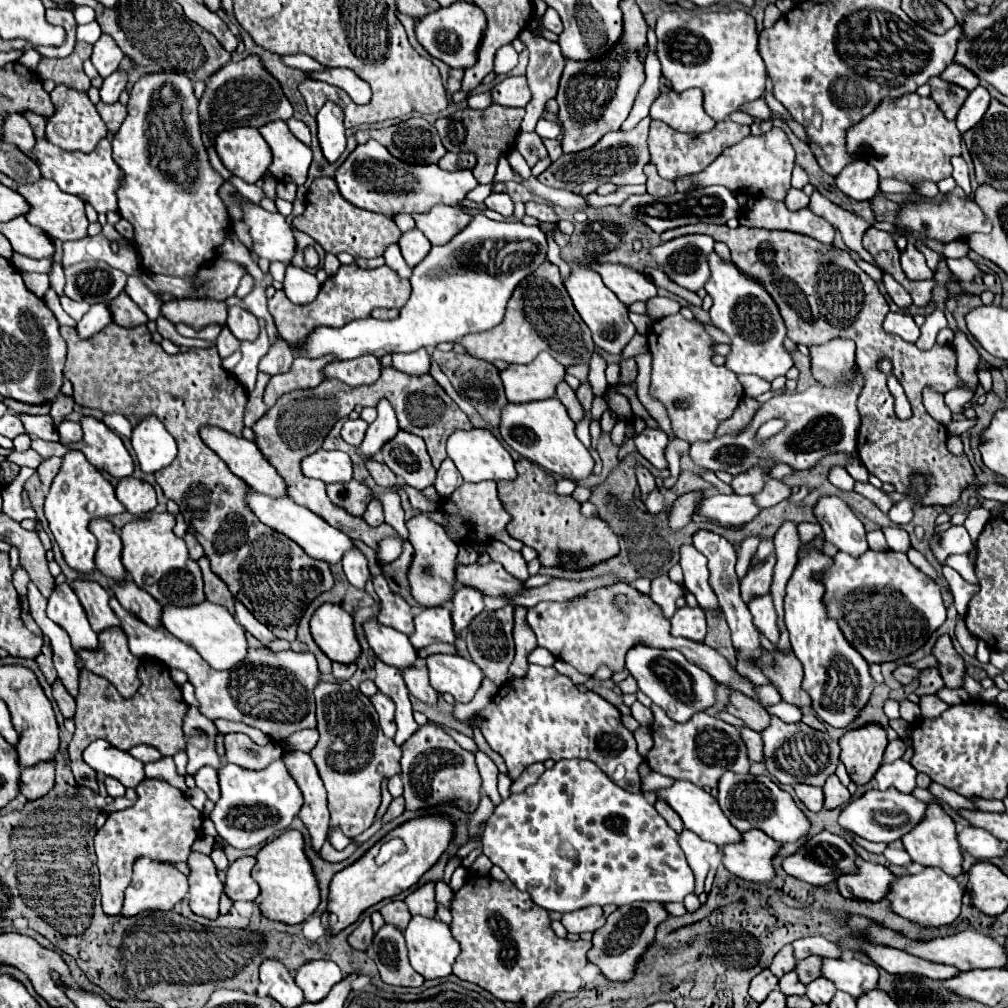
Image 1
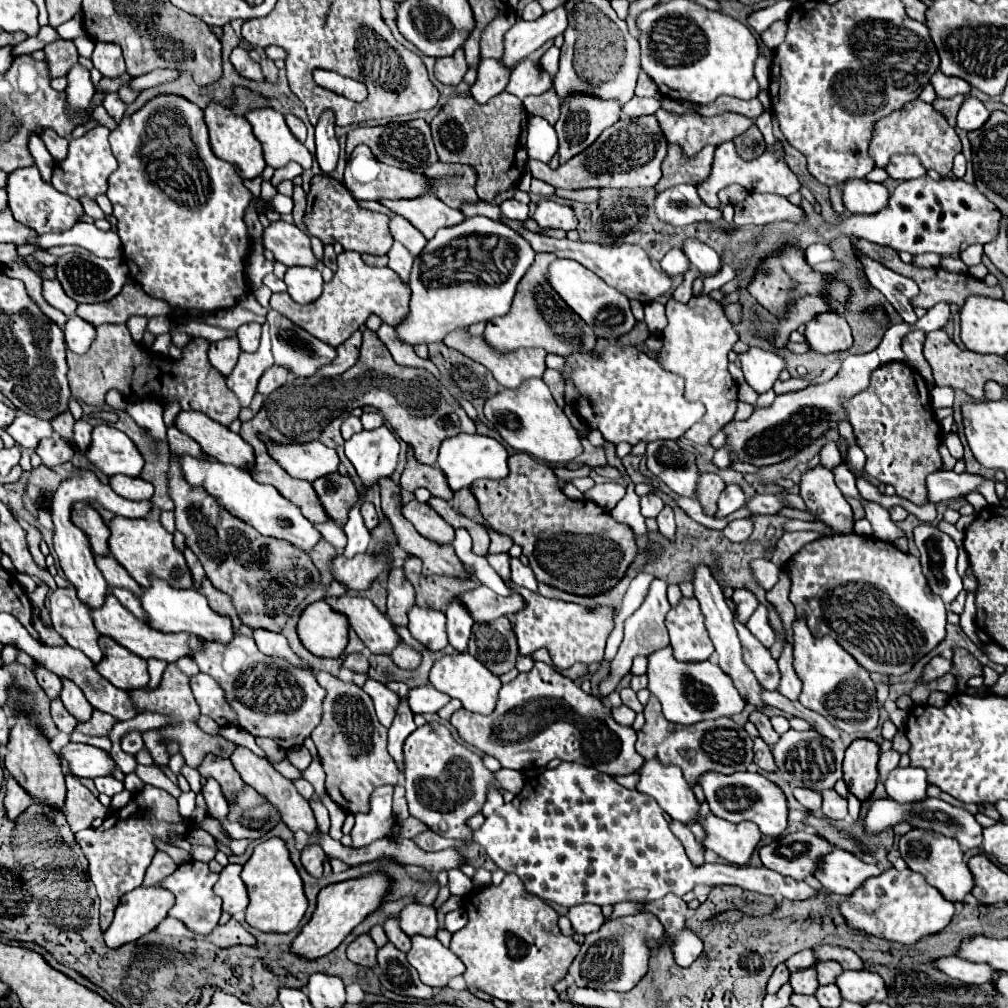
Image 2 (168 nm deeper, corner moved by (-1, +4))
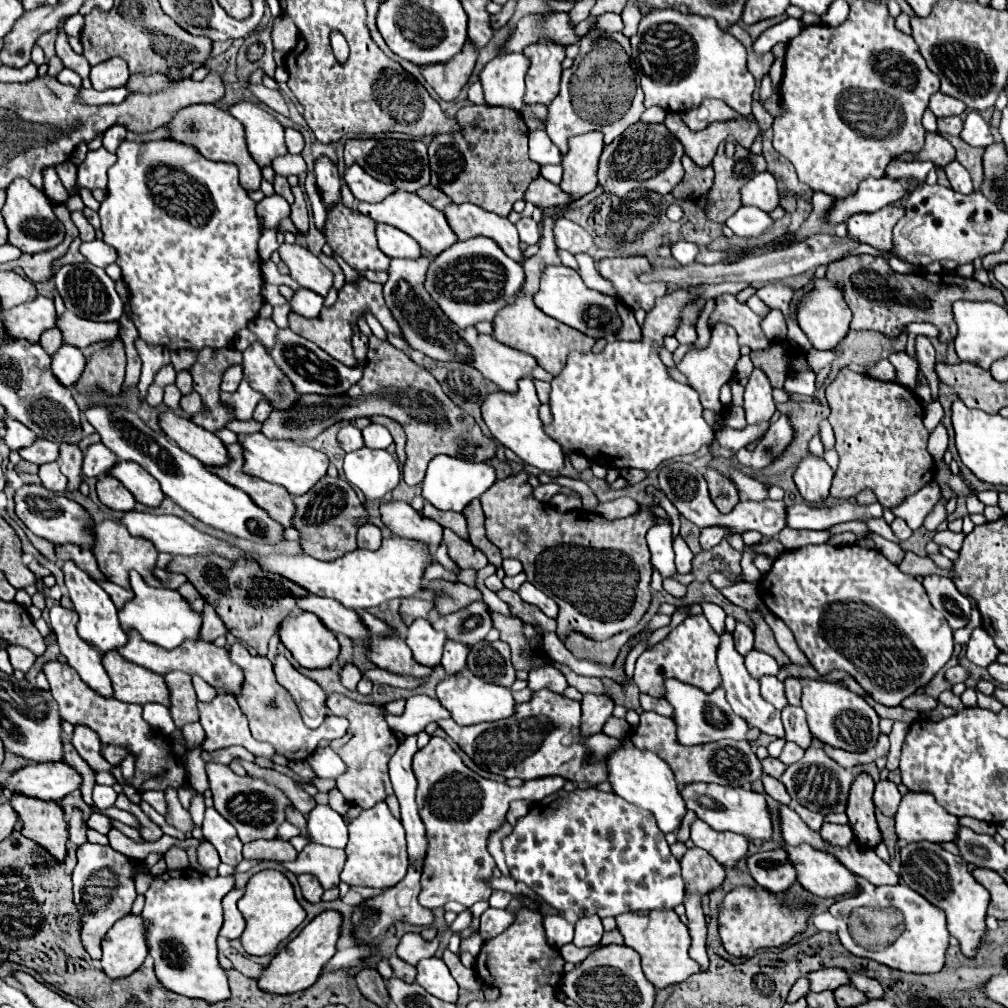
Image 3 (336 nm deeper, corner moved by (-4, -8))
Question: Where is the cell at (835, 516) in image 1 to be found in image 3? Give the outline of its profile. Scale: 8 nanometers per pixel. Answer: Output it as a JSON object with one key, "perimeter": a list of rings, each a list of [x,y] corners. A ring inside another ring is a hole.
{"perimeter":[[[808,454],[794,472],[794,482],[802,494],[802,498],[810,504],[820,504],[830,496],[830,484],[834,478],[834,470],[822,460]]]}

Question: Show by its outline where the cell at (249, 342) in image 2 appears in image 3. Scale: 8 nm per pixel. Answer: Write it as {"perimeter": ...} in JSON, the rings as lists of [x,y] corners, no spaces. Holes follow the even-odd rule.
{"perimeter":[[[252,342],[244,352],[244,376],[252,384],[252,388],[264,392],[264,396],[272,402],[274,408],[290,408],[298,400],[290,380],[280,372],[274,364],[272,356],[260,342]]]}

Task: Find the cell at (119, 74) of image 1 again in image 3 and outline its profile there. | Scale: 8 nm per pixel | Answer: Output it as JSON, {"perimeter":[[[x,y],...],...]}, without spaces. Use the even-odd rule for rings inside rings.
{"perimeter":[[[114,124],[104,132],[104,148],[108,148],[110,152],[116,152],[116,148],[120,146],[120,142],[126,138],[126,126]]]}

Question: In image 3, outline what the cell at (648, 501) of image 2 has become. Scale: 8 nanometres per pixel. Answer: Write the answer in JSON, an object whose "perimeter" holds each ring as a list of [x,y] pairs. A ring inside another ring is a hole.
{"perimeter":[[[654,524],[648,530],[648,548],[652,552],[652,564],[660,570],[662,578],[668,578],[676,572],[674,568],[674,550],[672,550],[672,528],[668,524]]]}

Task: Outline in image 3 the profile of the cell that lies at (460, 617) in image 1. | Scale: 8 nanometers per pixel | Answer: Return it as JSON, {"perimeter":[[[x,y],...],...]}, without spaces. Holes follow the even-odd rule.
{"perimeter":[[[446,640],[444,654],[442,654],[442,666],[446,668],[448,674],[456,674],[466,666],[466,656],[468,656],[468,646],[466,644]]]}

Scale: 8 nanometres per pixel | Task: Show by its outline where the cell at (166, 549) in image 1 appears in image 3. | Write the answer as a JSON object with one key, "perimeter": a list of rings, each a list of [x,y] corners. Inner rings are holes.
{"perimeter":[[[100,522],[100,524],[94,524],[92,526],[94,534],[96,534],[96,544],[92,548],[96,560],[98,560],[98,566],[102,570],[102,574],[122,586],[122,588],[130,588],[130,580],[128,580],[128,572],[130,570],[136,570],[140,576],[144,576],[144,580],[148,580],[148,584],[156,586],[156,588],[164,588],[164,582],[158,580],[152,570],[156,568],[156,560],[158,560],[158,550],[156,546],[150,542],[150,540],[144,540],[144,538],[136,538],[136,536],[130,536],[128,530],[120,524],[120,522]]]}

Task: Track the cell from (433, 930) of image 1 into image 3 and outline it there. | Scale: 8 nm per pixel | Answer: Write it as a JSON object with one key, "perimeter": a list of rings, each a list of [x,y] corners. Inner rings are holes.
{"perimeter":[[[432,956],[432,958],[420,960],[416,964],[416,970],[418,970],[416,982],[422,988],[426,988],[430,994],[434,994],[440,1000],[456,1002],[456,998],[458,998],[458,984],[452,978],[452,974],[450,974],[450,970],[448,970],[448,966],[444,964],[442,958]]]}

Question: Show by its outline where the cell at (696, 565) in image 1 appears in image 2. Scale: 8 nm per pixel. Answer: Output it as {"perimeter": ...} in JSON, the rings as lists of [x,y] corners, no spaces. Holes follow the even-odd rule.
{"perimeter":[[[699,564],[697,568],[693,568],[693,572],[695,572],[695,580],[693,580],[695,598],[701,604],[701,610],[703,610],[703,616],[705,616],[705,628],[709,632],[709,638],[713,640],[713,646],[715,646],[715,656],[717,656],[715,662],[717,662],[717,666],[733,680],[733,686],[737,688],[737,692],[741,692],[741,696],[749,704],[753,704],[757,710],[763,710],[767,704],[761,698],[761,686],[759,686],[755,674],[749,670],[749,666],[743,660],[743,650],[741,650],[743,646],[741,646],[741,640],[737,636],[737,630],[735,630],[735,624],[733,624],[733,612],[727,606],[723,590],[717,586],[717,582],[713,580],[713,576],[711,576],[711,572],[709,572],[709,568],[705,564]]]}

